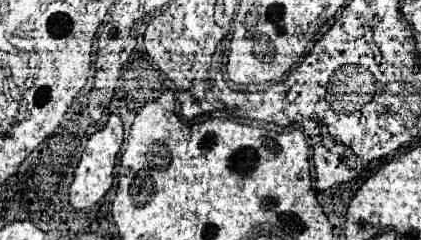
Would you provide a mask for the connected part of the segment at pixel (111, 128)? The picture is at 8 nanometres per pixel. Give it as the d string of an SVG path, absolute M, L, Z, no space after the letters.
M111 115L107 125L89 137L87 141L87 147L81 155L81 161L75 169L75 179L69 187L69 201L71 205L77 209L77 211L83 211L83 209L89 209L93 207L113 185L113 167L115 167L115 157L121 149L121 143L123 143L123 125L121 125L121 119L117 115Z

